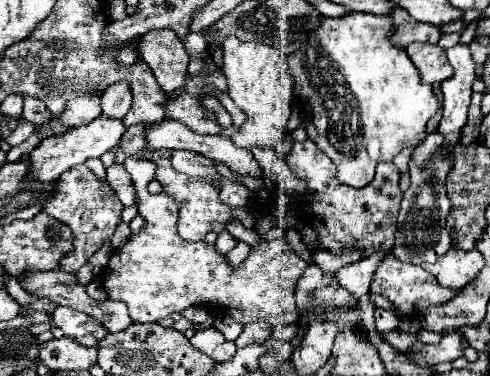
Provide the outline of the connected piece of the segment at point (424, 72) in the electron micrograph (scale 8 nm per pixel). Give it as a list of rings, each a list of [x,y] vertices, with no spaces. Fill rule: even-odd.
[[[411,43],[407,47],[407,53],[419,69],[423,83],[441,83],[451,77],[445,49],[431,43]]]

